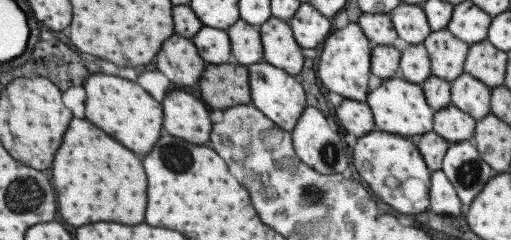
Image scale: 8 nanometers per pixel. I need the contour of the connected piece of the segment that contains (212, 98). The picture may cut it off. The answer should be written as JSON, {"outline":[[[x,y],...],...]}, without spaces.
{"outline":[[[233,61],[229,62],[229,65],[227,63],[225,65],[206,64],[201,72],[201,79],[199,79],[199,91],[201,91],[201,99],[212,109],[224,110],[234,105],[252,103],[247,66],[239,65]]]}

